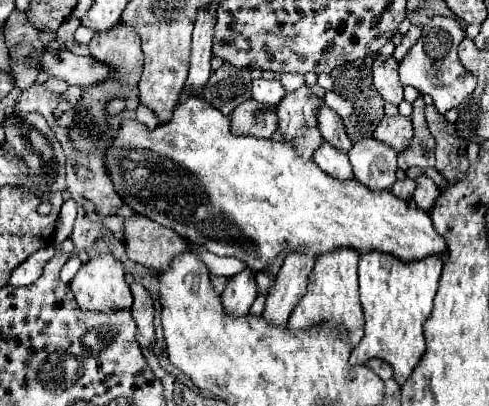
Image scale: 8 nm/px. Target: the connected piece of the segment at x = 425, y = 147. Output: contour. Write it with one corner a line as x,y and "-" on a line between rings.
419,94
417,100
413,102
413,114
411,114
413,140
411,140
409,148
405,148
405,152
399,154
399,168
403,168
403,170
407,170
411,166
421,166
421,168
435,166
435,154
433,154
435,140
427,128
423,110
425,110
425,100
423,100
423,94

